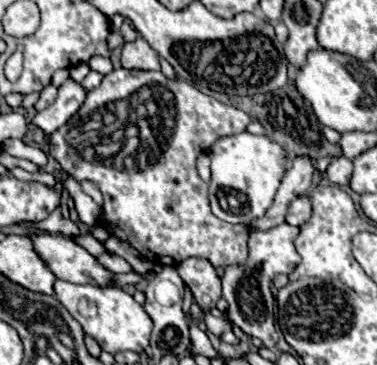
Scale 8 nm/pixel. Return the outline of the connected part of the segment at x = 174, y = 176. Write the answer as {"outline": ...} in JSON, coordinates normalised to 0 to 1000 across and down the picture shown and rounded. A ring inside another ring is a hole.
{"outline":[[[302,189],[292,205],[281,205],[281,222],[271,222],[265,238],[233,249],[223,288],[186,326],[186,337],[133,370],[133,430],[143,430],[159,447],[159,458],[175,463],[196,490],[244,490],[255,501],[255,512],[276,534],[271,578],[276,578],[281,616],[292,627],[324,622],[329,633],[345,633],[345,644],[350,644],[345,671],[355,682],[366,682],[371,699],[387,704],[393,715],[430,721],[430,726],[472,726],[499,704],[541,704],[568,732],[599,732],[599,726],[637,721],[637,715],[647,715],[647,704],[658,704],[658,677],[653,677],[658,633],[647,616],[605,616],[562,589],[557,562],[552,562],[552,507],[520,474],[520,436],[531,419],[541,419],[557,405],[562,386],[573,386],[578,375],[594,375],[594,370],[647,359],[663,332],[668,326],[647,304],[637,304],[615,288],[594,288],[594,282],[573,277],[568,266],[541,260],[536,249],[499,233],[493,222],[456,227],[424,195]],[[366,244],[377,244],[377,321],[387,326],[387,337],[377,337],[377,342],[393,348],[393,364],[382,364],[377,381],[387,381],[393,419],[403,430],[393,458],[366,463],[366,468],[313,468],[302,452],[276,452],[265,441],[228,441],[202,414],[202,403],[191,403],[180,392],[175,370],[180,370],[186,342],[202,342],[202,337],[233,326],[255,299],[265,299],[281,282],[350,266]]]}

